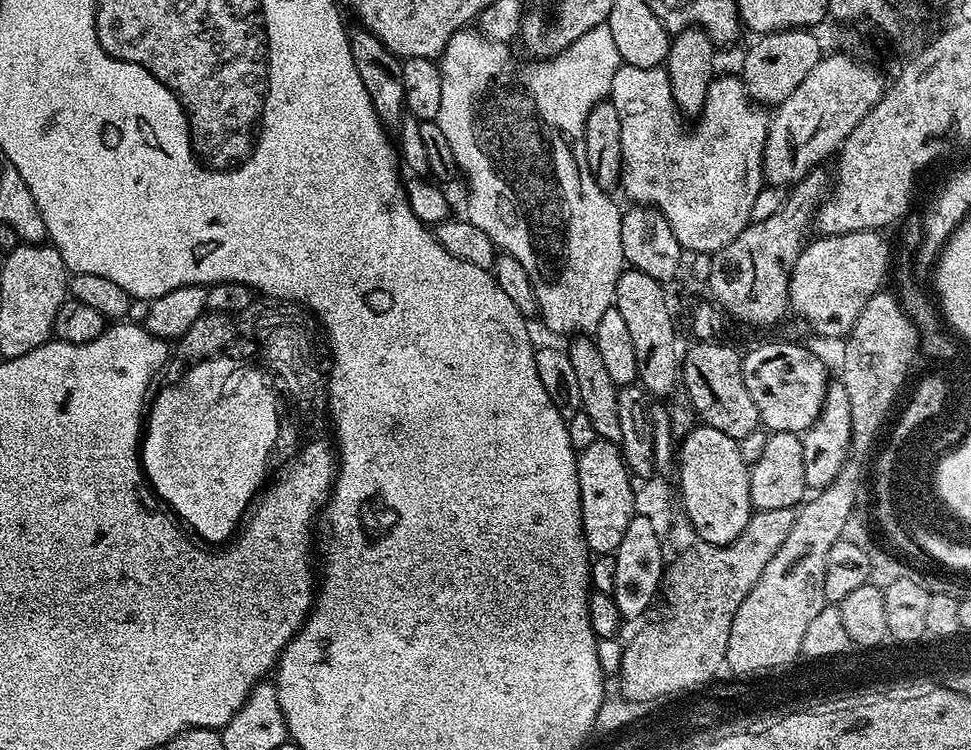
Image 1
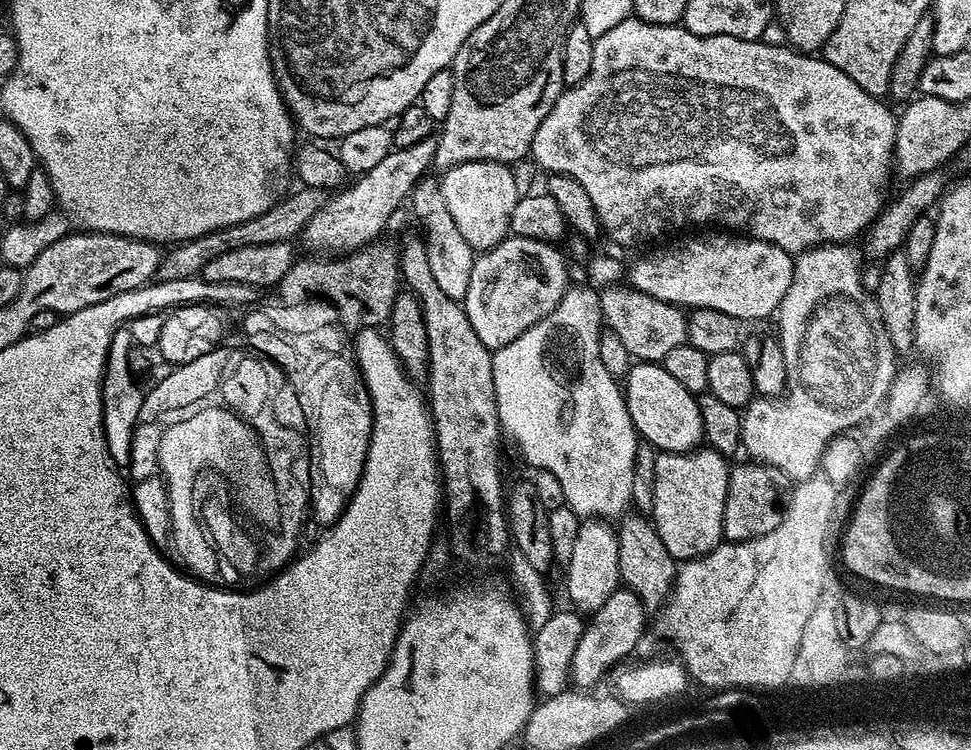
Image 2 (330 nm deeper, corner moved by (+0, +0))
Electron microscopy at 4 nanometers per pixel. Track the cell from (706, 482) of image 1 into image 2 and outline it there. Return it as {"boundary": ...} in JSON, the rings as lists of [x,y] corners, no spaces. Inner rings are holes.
{"boundary":[[[636,362],[629,367],[626,377],[626,399],[628,413],[637,433],[644,436],[663,452],[690,452],[701,443],[704,435],[700,417],[700,401],[687,392],[659,363]]]}

